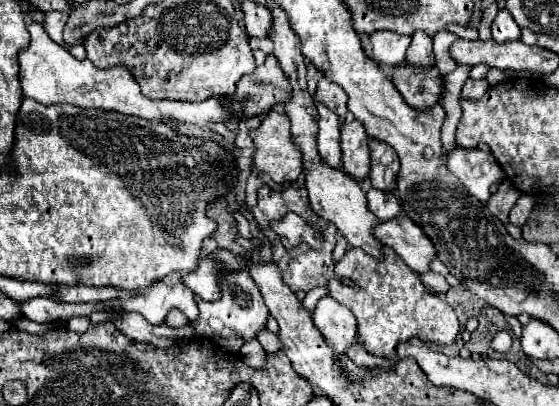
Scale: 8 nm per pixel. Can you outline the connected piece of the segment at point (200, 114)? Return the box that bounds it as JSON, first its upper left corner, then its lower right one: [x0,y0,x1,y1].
[18,24,240,126]

